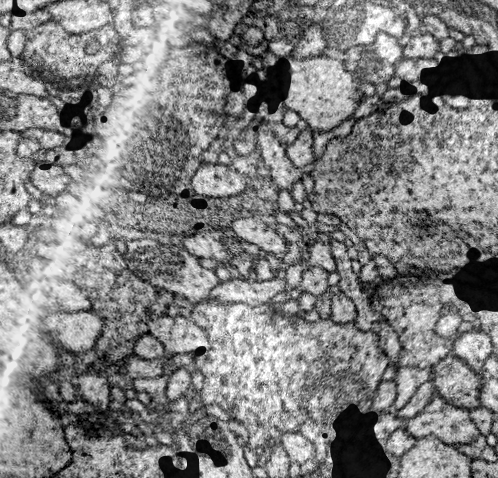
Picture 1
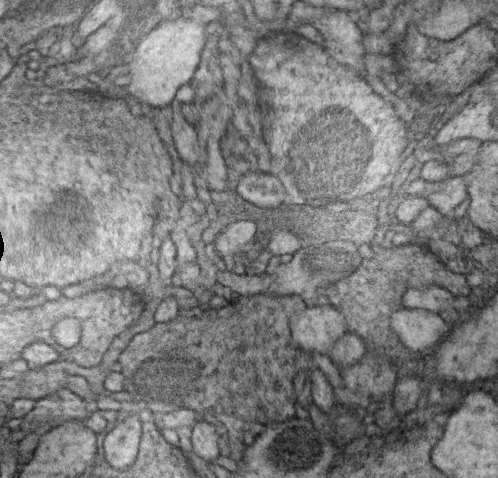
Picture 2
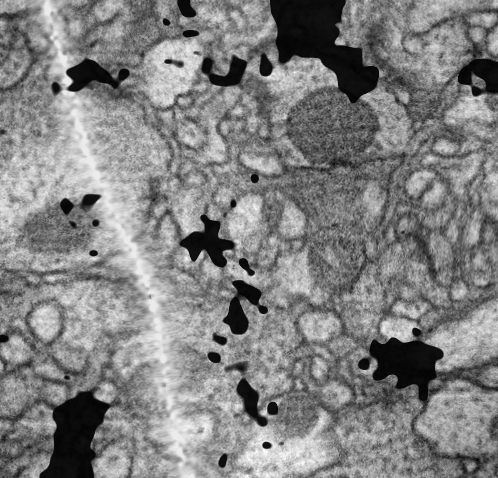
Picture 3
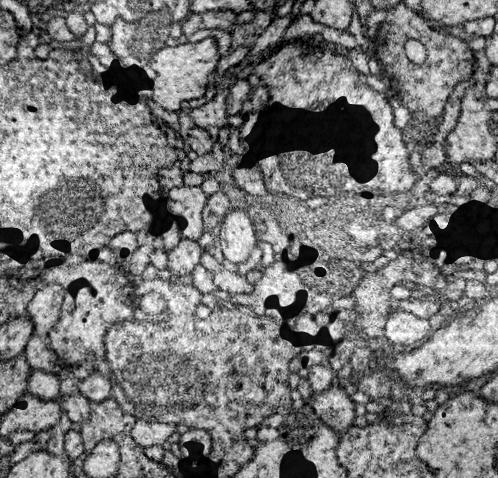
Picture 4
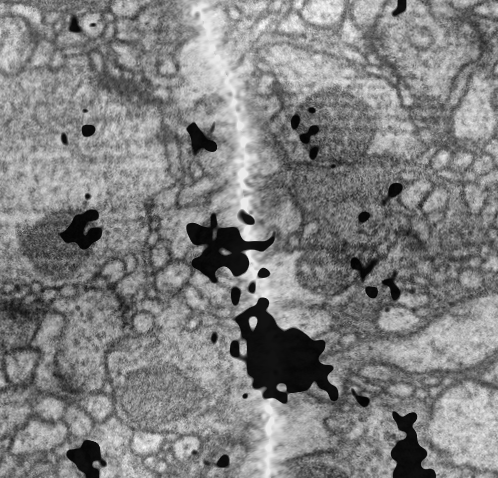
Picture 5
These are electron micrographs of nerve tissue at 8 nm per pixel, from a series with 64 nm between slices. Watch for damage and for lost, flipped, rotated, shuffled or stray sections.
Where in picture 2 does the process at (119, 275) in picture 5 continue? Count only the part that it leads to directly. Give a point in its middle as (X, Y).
(137, 275)

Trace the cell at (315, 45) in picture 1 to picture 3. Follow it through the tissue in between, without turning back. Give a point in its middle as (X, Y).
(163, 7)

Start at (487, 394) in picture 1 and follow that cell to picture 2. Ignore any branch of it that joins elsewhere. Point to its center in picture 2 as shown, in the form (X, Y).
(5, 390)

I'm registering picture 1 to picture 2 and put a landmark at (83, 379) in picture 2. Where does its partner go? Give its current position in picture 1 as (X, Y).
(422, 384)

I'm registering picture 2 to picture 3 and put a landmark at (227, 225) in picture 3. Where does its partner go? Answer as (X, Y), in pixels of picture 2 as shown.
(220, 246)

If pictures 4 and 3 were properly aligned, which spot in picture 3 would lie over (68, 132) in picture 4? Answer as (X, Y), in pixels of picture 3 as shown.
(66, 154)

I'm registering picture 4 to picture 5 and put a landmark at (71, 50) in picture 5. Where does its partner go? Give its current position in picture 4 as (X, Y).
(58, 44)

